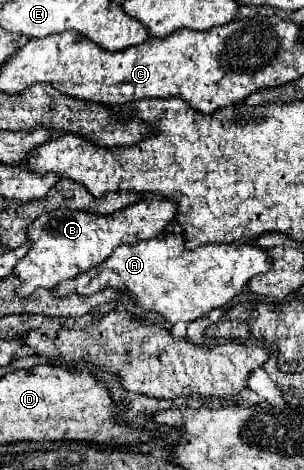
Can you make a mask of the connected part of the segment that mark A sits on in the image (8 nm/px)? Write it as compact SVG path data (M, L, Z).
M164 232L138 244L124 244L112 252L100 266L90 272L76 276L54 288L56 296L70 292L90 296L104 288L118 288L142 304L146 310L156 310L172 324L192 322L206 316L210 310L228 304L236 298L242 288L256 276L270 270L272 258L260 246L250 242L242 244L220 244L220 246L198 246L186 250L182 232Z

